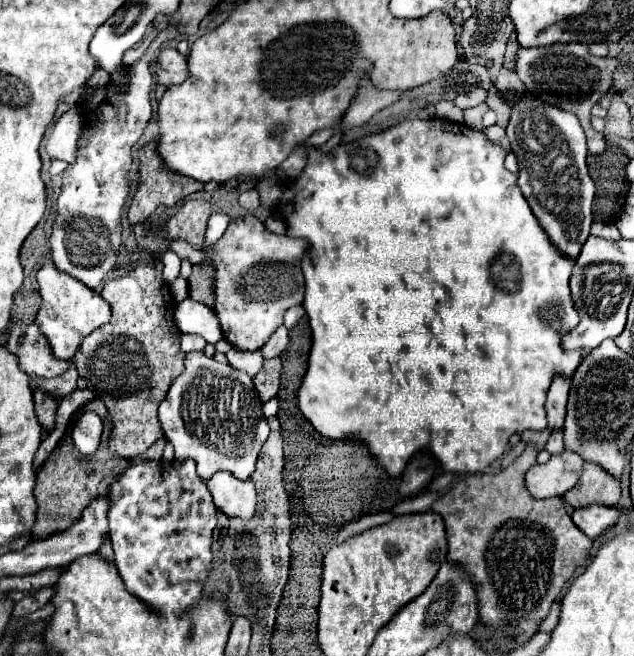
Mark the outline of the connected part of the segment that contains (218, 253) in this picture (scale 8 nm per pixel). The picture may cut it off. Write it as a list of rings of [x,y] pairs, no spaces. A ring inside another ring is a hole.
[[[244,216],[230,222],[224,236],[212,244],[204,246],[204,262],[214,268],[214,312],[220,320],[224,340],[230,342],[238,350],[260,350],[270,334],[282,326],[284,312],[290,306],[302,304],[304,300],[304,276],[300,270],[300,260],[306,250],[306,240],[290,238],[290,236],[276,236],[272,234],[256,216]]]

